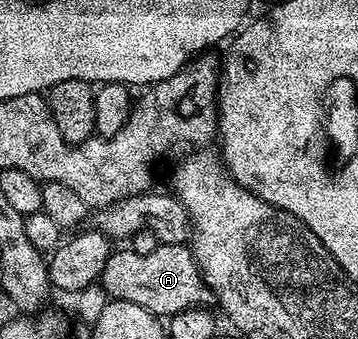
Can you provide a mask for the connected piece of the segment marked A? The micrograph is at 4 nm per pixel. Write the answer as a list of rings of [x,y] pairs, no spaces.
[[[155,244],[148,255],[140,255],[137,248],[111,252],[100,278],[100,286],[107,298],[124,303],[136,303],[153,317],[169,319],[186,309],[206,307],[212,294],[202,277],[193,252],[186,245]]]

